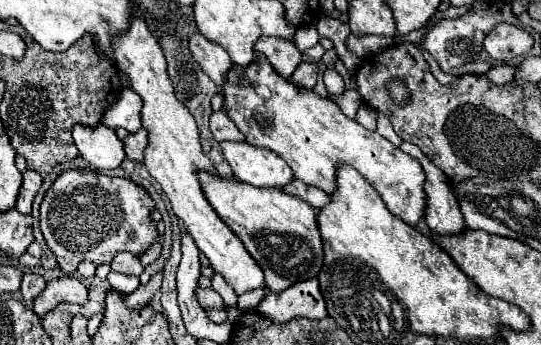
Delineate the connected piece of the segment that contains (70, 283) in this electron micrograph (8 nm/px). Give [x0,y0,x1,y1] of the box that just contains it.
[32,275,88,319]

